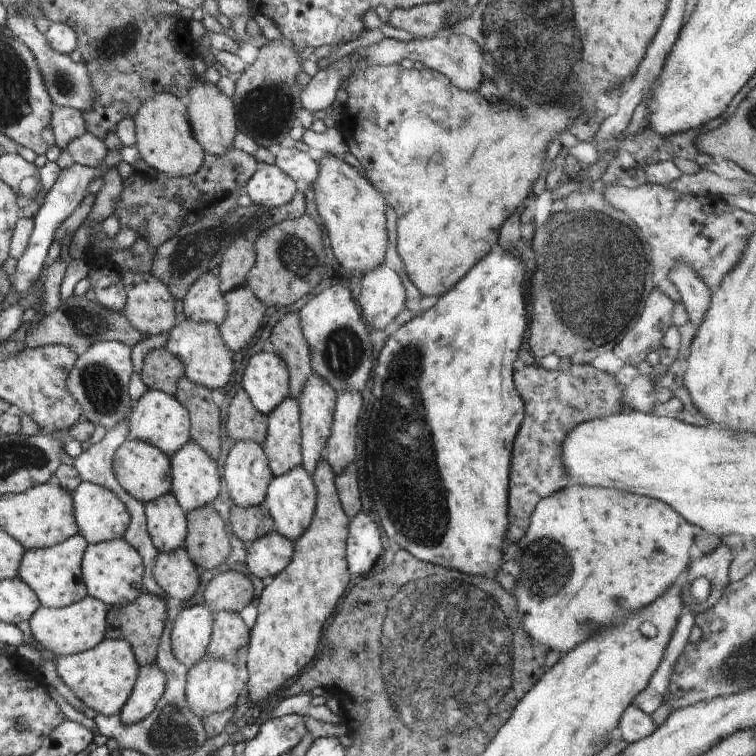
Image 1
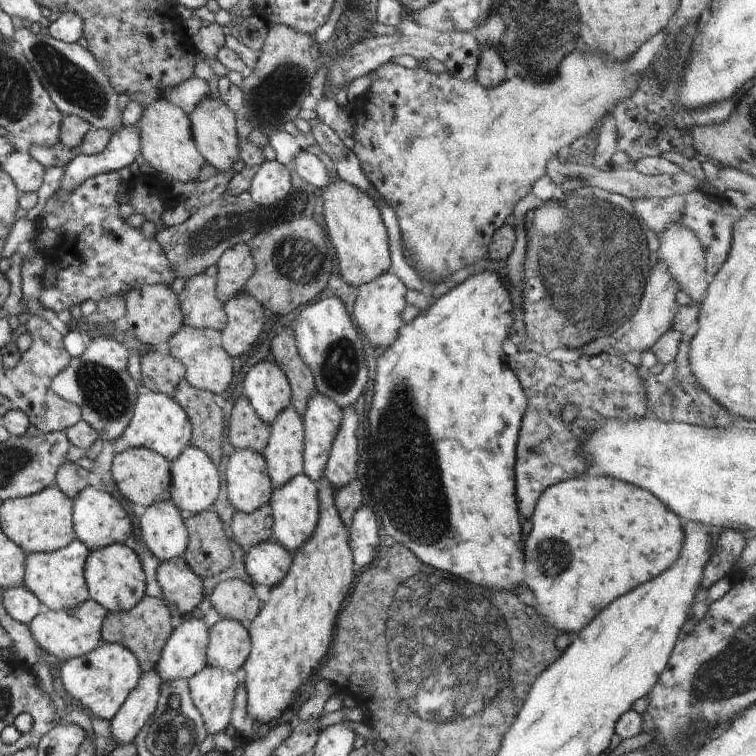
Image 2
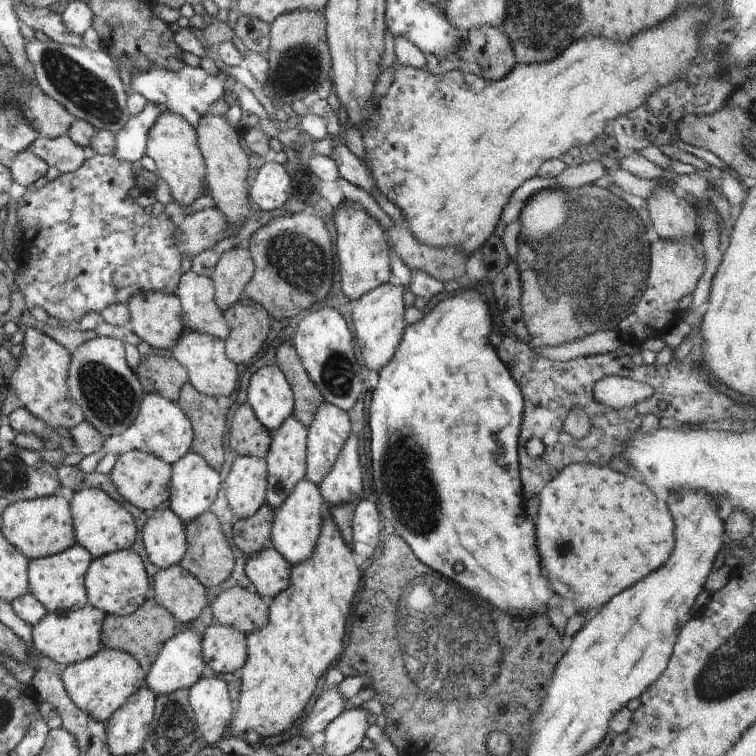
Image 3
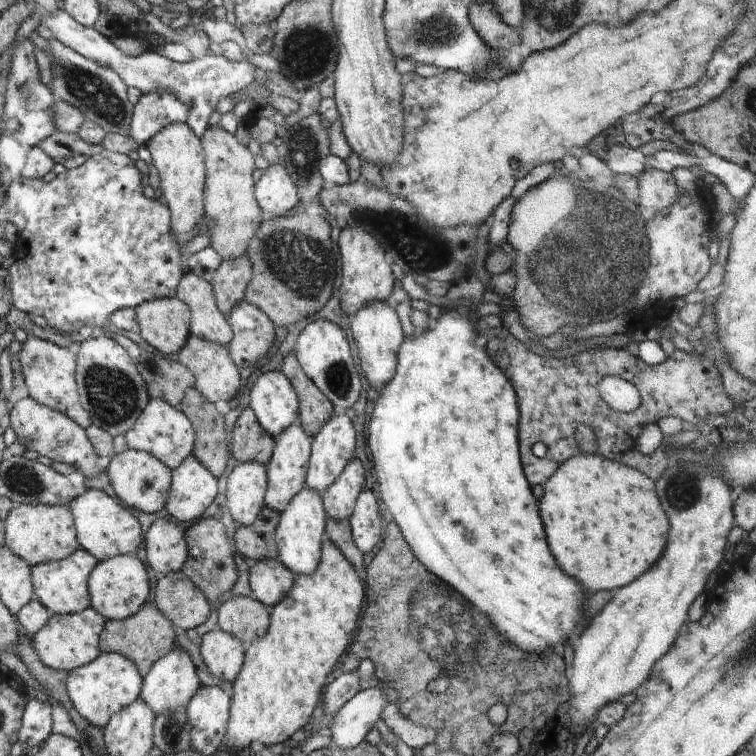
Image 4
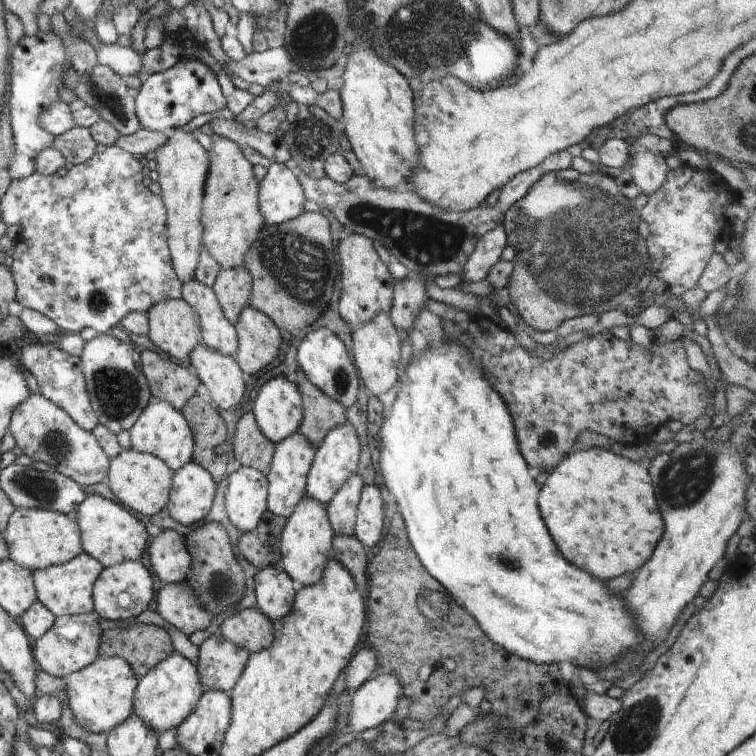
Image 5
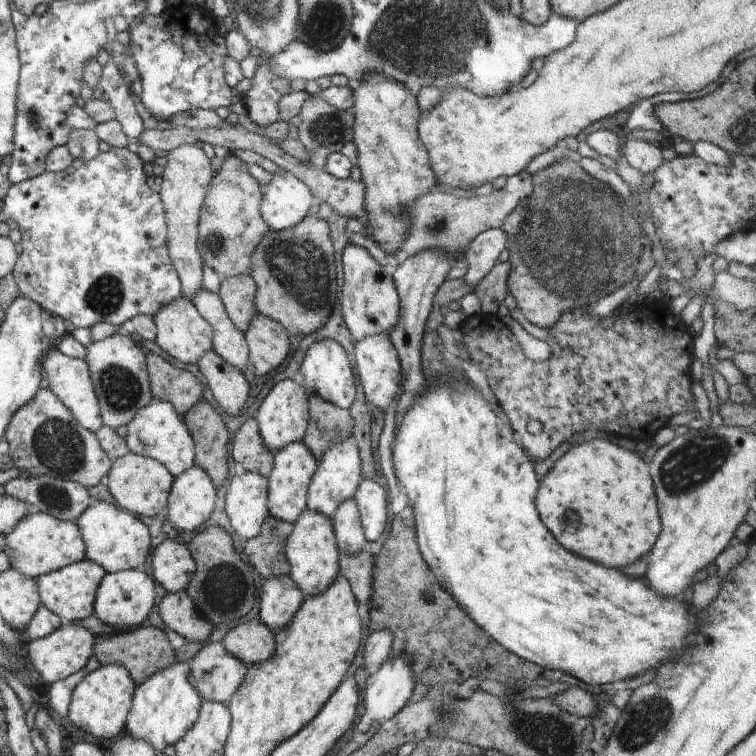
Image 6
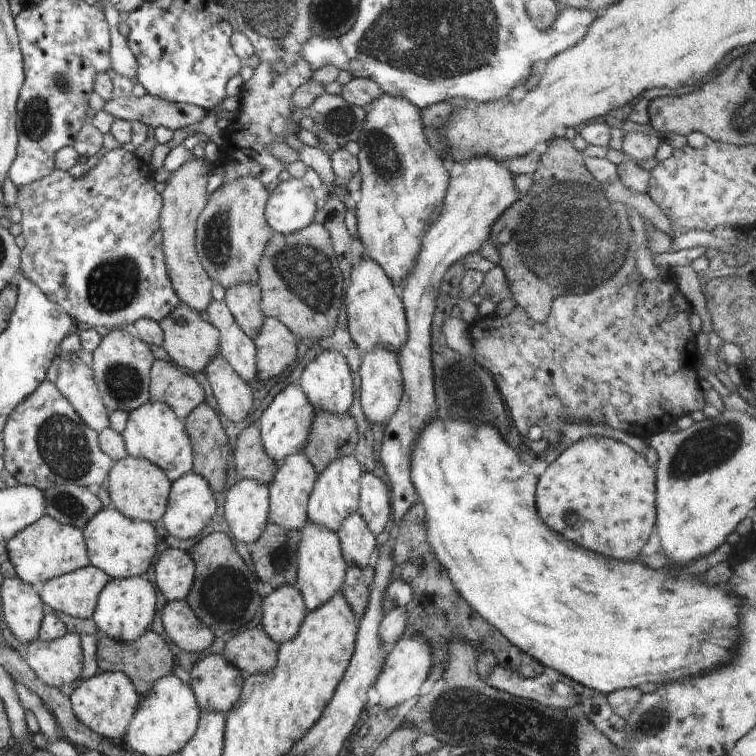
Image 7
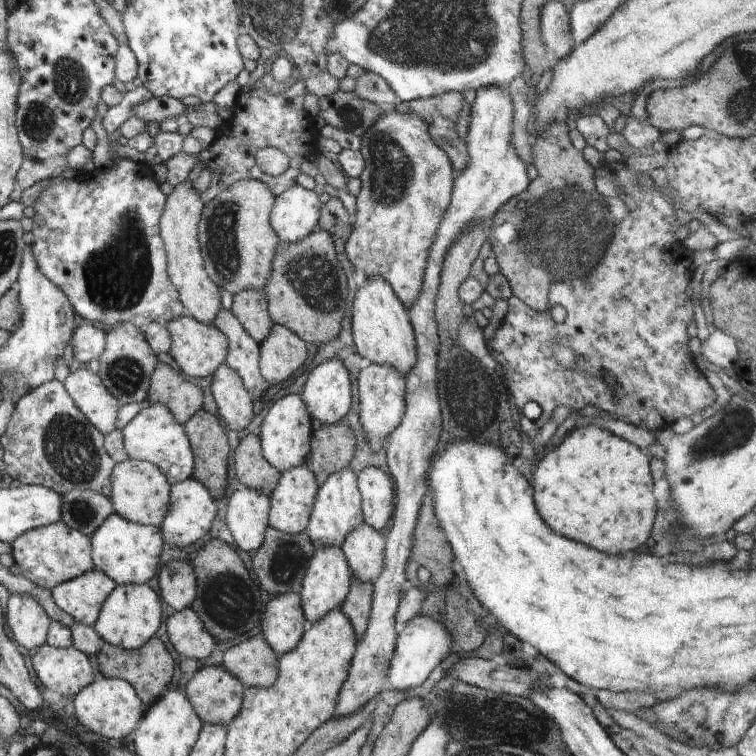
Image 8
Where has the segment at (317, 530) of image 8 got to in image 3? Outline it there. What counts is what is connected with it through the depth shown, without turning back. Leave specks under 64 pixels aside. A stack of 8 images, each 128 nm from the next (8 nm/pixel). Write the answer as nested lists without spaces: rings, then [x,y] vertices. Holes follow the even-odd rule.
[[[326,402],[318,408],[307,428],[307,481],[319,485],[326,478],[350,433],[351,420],[347,411]]]

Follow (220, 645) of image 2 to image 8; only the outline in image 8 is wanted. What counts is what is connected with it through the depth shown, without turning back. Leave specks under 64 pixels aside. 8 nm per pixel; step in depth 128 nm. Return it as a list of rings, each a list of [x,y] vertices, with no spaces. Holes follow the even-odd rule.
[[[223,666],[200,668],[184,687],[186,698],[202,723],[219,723],[227,726],[241,710],[246,686]]]

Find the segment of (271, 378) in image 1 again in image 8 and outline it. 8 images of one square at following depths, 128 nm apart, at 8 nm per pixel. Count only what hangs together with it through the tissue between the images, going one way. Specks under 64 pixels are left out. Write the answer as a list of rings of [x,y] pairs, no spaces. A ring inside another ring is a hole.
[[[288,394],[282,400],[276,401],[274,406],[266,412],[260,424],[262,432],[260,432],[259,440],[265,460],[280,473],[301,466],[308,457],[311,435],[315,427],[316,424],[308,414],[300,394]]]

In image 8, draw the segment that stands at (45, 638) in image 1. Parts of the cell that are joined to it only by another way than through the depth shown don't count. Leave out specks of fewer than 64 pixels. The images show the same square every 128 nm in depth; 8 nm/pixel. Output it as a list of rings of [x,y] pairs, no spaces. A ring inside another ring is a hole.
[[[42,644],[32,653],[34,672],[51,696],[74,697],[93,680],[89,657],[72,644],[69,648],[53,648]]]

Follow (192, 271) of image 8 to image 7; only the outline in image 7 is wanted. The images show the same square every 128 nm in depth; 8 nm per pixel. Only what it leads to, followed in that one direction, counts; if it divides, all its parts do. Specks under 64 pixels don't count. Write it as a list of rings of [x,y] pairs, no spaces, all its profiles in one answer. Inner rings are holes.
[[[193,157],[178,170],[172,172],[161,194],[163,208],[159,217],[163,235],[163,254],[172,287],[180,300],[202,314],[213,300],[210,295],[213,282],[198,259],[195,250],[195,229],[197,219],[209,200],[207,185],[211,171],[212,166],[206,159],[198,160]]]

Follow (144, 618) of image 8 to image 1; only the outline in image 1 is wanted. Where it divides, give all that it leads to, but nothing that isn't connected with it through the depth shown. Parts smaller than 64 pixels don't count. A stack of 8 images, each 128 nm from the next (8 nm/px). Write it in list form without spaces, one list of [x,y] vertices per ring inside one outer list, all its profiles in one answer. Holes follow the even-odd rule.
[[[124,539],[87,544],[81,564],[88,595],[107,604],[109,609],[128,606],[145,590],[144,562],[140,554]]]

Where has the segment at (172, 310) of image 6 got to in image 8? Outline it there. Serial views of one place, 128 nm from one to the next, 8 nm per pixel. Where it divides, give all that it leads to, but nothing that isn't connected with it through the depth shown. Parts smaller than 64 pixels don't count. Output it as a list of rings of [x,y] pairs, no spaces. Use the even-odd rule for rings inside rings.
[[[189,314],[177,317],[165,327],[171,337],[169,355],[173,358],[176,369],[188,376],[204,378],[212,375],[218,366],[225,363],[228,342],[224,334],[210,323],[200,323]]]

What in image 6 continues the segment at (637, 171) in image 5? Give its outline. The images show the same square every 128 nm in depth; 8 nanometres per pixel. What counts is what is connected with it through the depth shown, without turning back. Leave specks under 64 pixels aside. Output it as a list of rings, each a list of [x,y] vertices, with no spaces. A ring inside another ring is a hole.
[[[626,137],[621,152],[627,164],[642,175],[646,175],[653,174],[665,162],[662,147],[662,145],[652,145],[642,140]]]

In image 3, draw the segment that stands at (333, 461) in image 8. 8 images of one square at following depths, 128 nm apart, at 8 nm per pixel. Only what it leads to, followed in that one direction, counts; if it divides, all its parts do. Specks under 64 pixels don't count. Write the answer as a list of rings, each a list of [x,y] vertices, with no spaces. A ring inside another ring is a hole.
[[[291,339],[280,342],[275,358],[275,364],[286,377],[293,392],[294,418],[308,428],[318,408],[325,403],[323,396],[304,370]]]

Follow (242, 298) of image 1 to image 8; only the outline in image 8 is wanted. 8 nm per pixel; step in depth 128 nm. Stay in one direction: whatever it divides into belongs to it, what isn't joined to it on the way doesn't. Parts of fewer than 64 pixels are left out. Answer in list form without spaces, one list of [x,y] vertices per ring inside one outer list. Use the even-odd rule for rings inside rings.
[[[274,323],[268,337],[259,344],[259,372],[267,385],[277,385],[287,380],[293,372],[303,370],[309,360],[306,344],[294,332]]]

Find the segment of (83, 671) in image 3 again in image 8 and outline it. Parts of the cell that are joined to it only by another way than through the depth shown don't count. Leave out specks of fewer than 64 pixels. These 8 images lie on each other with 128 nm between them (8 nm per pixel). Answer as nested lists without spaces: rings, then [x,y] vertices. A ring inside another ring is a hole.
[[[104,677],[93,681],[82,688],[75,696],[70,708],[75,718],[88,731],[110,741],[117,741],[125,736],[131,736],[143,718],[141,699],[134,688],[123,679]]]

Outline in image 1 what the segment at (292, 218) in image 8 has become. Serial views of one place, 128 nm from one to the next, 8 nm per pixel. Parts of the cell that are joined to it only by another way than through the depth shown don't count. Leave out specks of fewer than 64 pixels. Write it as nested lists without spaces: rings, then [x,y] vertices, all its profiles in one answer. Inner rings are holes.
[[[264,164],[254,172],[242,189],[254,204],[278,208],[294,198],[297,183],[278,166]]]

